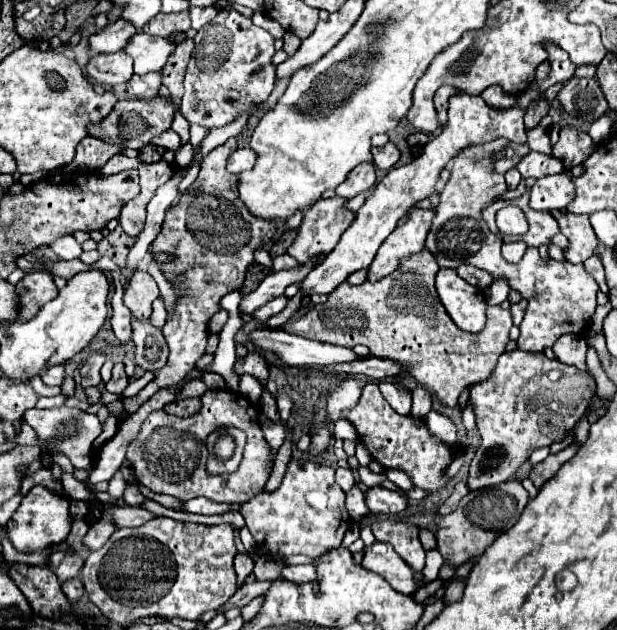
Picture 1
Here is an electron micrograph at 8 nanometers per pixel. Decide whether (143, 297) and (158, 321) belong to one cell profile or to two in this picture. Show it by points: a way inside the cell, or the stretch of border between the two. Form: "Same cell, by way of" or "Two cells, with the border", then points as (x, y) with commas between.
Two cells, with the border (147, 322), (151, 314), (153, 303), (160, 298)

